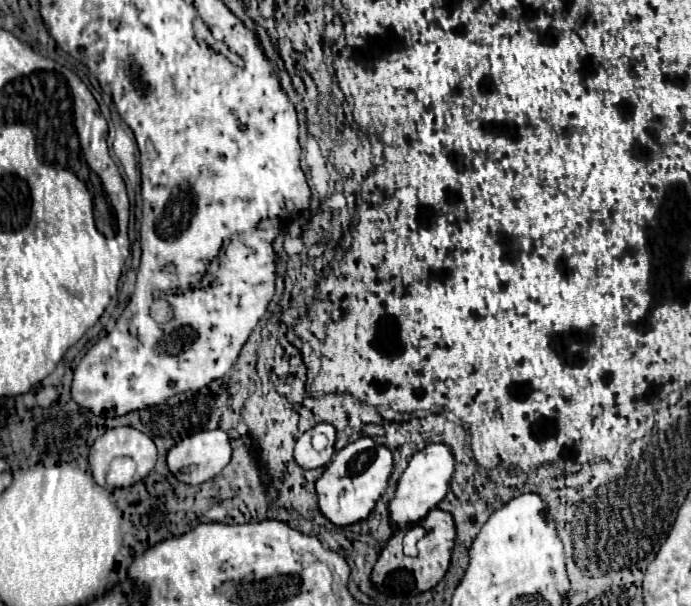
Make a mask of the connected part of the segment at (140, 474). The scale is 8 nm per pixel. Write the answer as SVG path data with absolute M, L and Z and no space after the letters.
M129 426L113 428L99 436L89 450L89 466L99 486L105 486L105 478L113 458L131 458L137 464L137 482L143 480L157 462L157 448L153 440Z

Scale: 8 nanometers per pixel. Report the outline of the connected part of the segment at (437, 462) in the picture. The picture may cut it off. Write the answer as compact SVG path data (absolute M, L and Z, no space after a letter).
M429 444L423 450L415 452L397 482L395 496L387 504L391 524L401 528L405 524L419 522L431 508L435 508L443 500L451 474L453 474L453 454L445 444Z

